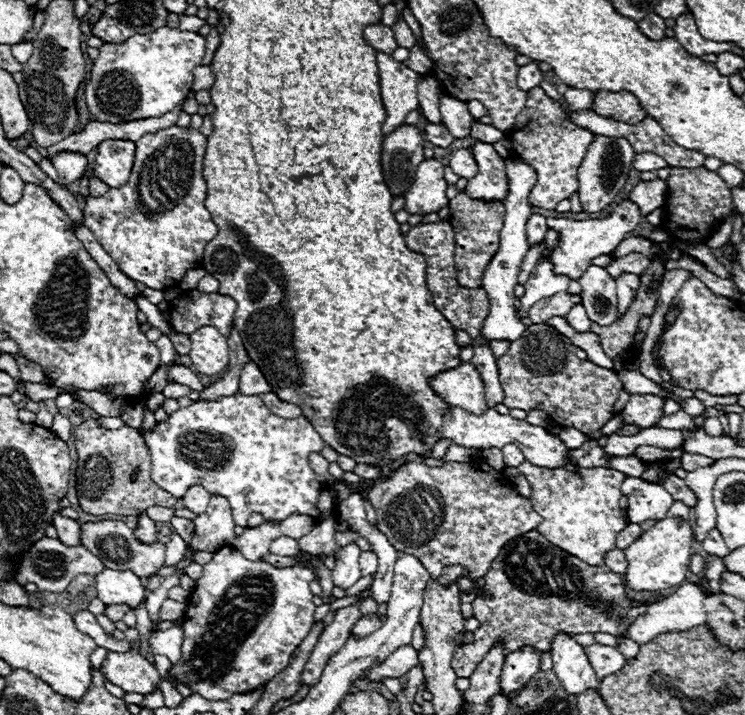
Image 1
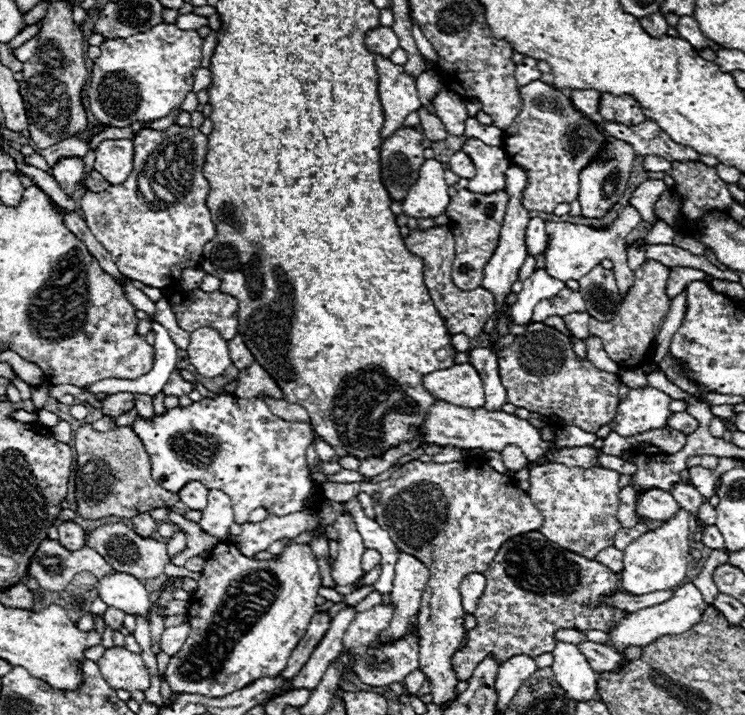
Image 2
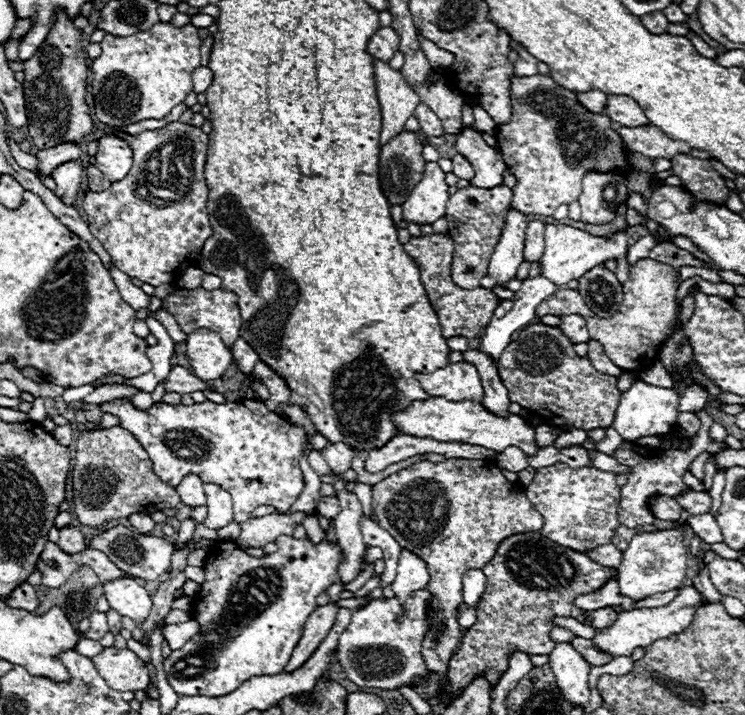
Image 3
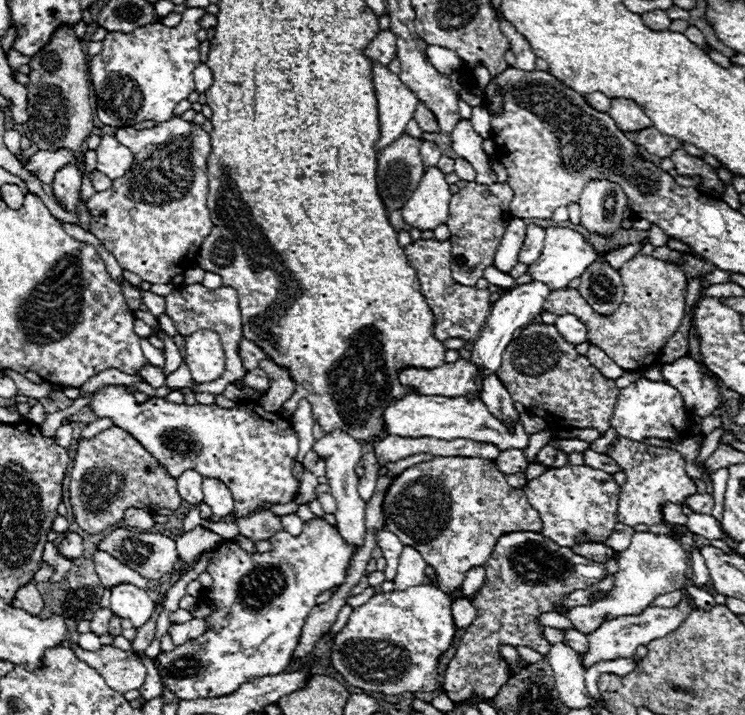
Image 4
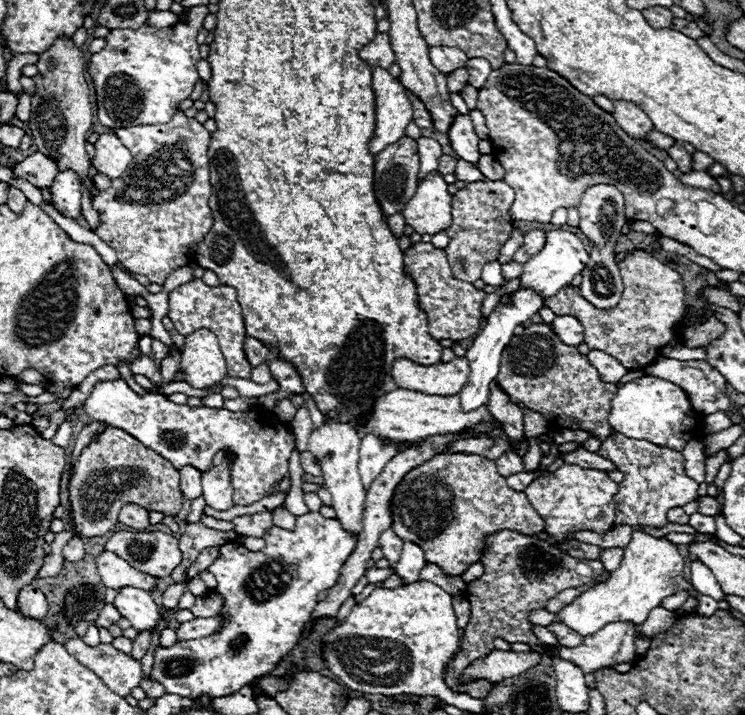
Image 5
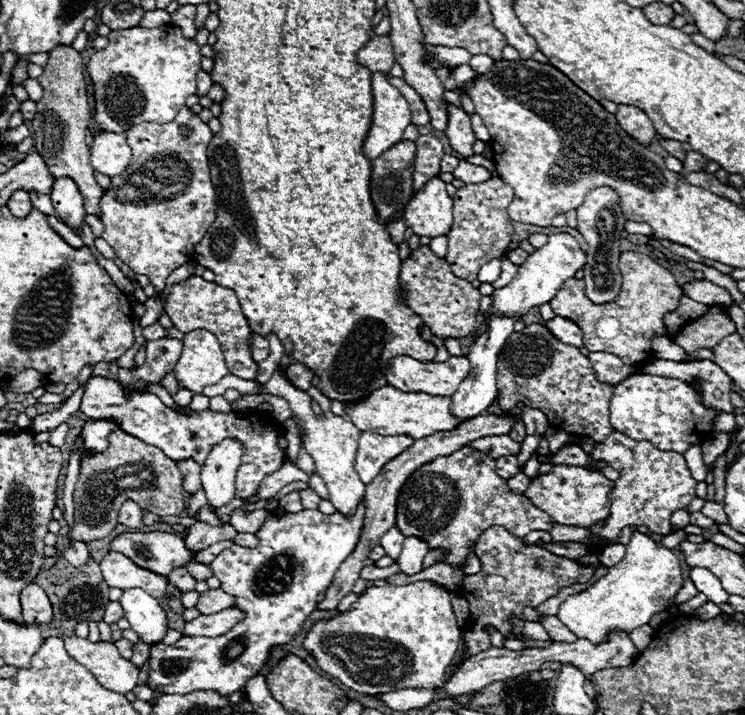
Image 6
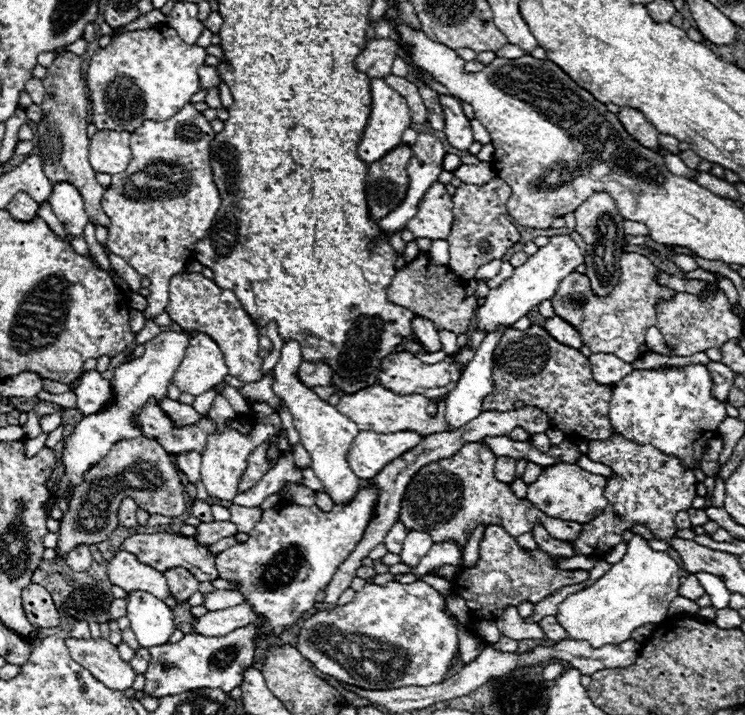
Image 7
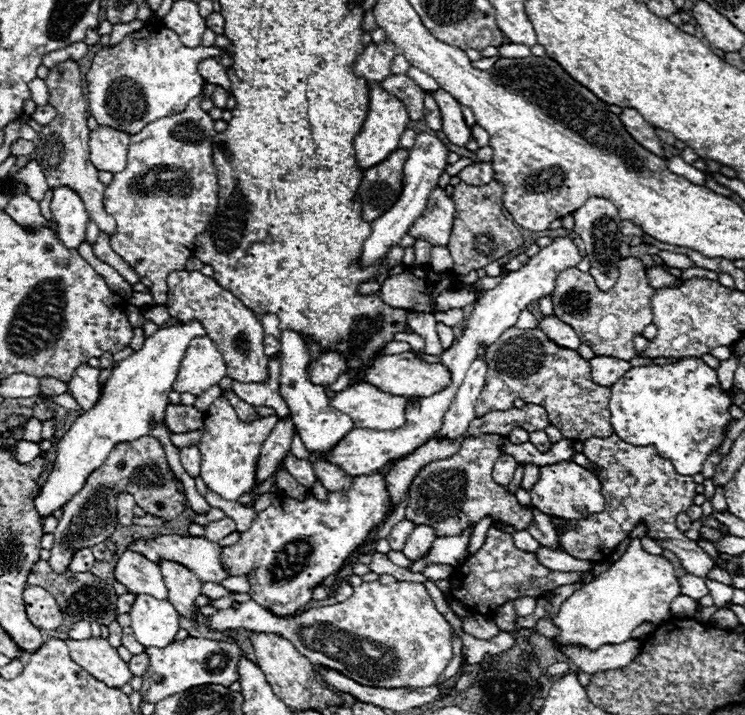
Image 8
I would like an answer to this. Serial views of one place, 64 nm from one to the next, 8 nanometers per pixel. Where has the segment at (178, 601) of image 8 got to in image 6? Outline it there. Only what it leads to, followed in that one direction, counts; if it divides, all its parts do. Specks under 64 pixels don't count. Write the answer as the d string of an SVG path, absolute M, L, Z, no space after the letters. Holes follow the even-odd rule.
M182 566L182 568L176 568L174 572L170 572L168 580L180 590L180 592L186 592L186 590L194 590L194 584L196 580L188 574L188 568Z

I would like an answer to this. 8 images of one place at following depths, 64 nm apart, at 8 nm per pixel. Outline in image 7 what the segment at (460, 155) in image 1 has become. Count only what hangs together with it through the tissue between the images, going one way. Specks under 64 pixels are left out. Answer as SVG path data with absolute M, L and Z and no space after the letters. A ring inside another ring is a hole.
M478 162L476 166L462 164L454 170L454 176L460 178L464 184L484 184L496 176L490 162Z

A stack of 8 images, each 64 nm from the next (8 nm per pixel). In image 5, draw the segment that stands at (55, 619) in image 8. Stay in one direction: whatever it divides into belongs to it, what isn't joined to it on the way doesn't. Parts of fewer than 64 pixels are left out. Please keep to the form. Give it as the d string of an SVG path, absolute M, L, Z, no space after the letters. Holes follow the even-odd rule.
M28 584L26 588L20 590L16 606L18 606L18 612L22 612L24 616L30 616L30 618L36 618L36 620L42 620L48 612L46 596L34 584Z

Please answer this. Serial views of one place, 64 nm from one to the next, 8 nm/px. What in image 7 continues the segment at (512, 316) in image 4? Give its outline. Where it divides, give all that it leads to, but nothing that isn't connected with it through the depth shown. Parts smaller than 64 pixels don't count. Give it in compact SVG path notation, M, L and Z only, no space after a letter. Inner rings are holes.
M498 326L494 332L488 332L482 340L482 344L476 348L474 358L470 360L470 364L464 370L464 376L460 378L460 382L456 384L454 392L448 394L446 398L446 420L450 424L450 430L460 428L462 424L466 424L468 420L474 420L480 412L482 412L482 404L484 398L488 394L494 392L494 380L492 380L492 366L494 366L494 350L502 338L502 334L508 330L510 326Z

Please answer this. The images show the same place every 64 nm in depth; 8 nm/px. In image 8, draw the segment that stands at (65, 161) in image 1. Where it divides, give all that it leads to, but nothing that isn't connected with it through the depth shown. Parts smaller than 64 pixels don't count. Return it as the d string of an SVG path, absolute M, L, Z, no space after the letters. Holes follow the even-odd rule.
M68 186L54 188L50 210L54 220L58 222L56 236L60 238L60 242L68 248L78 248L78 244L86 238L88 224L88 214L80 196Z

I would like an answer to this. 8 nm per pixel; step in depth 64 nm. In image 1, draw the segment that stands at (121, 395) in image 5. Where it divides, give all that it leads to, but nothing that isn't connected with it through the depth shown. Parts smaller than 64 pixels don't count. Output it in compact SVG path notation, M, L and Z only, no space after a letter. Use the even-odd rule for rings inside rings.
M236 392L212 402L198 400L192 406L170 414L166 422L156 424L156 428L152 432L144 432L144 436L154 460L152 480L160 488L176 498L182 498L190 486L204 486L210 494L220 494L230 502L234 522L238 526L246 526L250 514L254 512L262 514L266 522L282 522L292 514L310 516L314 522L340 516L328 484L322 484L308 464L308 456L326 446L314 426L304 416L286 420L272 414L258 396L244 396Z

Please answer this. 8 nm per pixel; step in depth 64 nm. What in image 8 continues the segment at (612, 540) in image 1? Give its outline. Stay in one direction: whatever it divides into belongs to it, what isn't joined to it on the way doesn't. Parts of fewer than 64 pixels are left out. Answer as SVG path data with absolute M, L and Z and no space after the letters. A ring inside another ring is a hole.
M558 462L540 468L540 480L530 488L532 506L552 518L564 520L582 520L590 514L602 512L606 500L602 496L602 484L596 474L584 470L574 462Z

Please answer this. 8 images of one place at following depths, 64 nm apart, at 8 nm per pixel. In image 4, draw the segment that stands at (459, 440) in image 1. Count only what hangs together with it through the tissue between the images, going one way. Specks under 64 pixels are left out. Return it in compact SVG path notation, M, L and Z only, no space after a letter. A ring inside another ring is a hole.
M410 394L404 400L392 400L390 406L384 412L384 420L388 426L388 432L394 436L406 436L406 438L438 438L438 440L454 440L454 438L466 438L474 442L492 444L500 450L506 448L528 448L530 434L524 432L522 424L514 424L514 432L508 430L506 424L502 424L498 418L494 418L488 408L480 400L468 400L464 396L458 398L446 398L446 396L424 396L424 394Z

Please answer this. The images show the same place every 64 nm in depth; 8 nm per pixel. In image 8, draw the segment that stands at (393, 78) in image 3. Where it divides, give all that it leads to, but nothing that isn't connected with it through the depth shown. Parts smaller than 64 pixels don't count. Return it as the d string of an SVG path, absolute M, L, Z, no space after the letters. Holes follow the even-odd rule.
M374 82L370 86L370 108L368 108L366 122L362 126L360 136L354 140L358 166L366 170L366 168L370 168L370 166L386 160L386 156L392 154L398 148L400 136L404 134L408 122L410 122L410 116L408 116L406 104L402 100L398 100L396 96L392 96L390 92L386 92L380 82Z

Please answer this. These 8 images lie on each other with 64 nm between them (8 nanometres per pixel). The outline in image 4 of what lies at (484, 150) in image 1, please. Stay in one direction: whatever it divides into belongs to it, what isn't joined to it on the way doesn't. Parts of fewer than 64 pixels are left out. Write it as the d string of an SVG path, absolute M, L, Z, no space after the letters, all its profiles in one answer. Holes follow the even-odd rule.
M460 120L458 128L454 128L450 138L452 138L454 152L460 158L468 160L472 164L472 168L476 170L476 180L474 182L486 184L486 186L498 182L496 172L490 166L490 160L494 160L494 156L484 152L484 148L482 148L484 138L478 132L474 132L470 120Z

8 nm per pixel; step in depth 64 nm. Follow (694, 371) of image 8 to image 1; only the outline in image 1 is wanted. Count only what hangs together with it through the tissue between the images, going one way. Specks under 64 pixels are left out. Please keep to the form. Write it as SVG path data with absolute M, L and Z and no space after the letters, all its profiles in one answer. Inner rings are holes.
M632 394L626 408L622 410L624 424L638 424L642 428L650 428L662 418L662 404L664 398L646 396L646 394Z

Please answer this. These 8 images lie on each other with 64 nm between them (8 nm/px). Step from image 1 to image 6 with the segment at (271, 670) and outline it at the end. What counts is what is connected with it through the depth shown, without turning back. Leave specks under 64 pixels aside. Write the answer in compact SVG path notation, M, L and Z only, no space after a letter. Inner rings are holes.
M364 502L352 520L346 520L340 512L326 516L318 510L302 510L298 514L286 514L282 520L268 516L264 526L256 534L260 538L258 548L244 548L232 544L230 548L222 550L222 554L216 556L210 568L214 576L220 580L220 590L234 596L236 602L234 606L244 612L244 618L222 636L180 638L172 646L166 646L162 642L154 644L150 648L148 686L160 688L162 694L190 694L196 690L214 690L222 696L230 696L232 692L242 690L246 682L268 664L268 656L274 646L286 646L298 636L304 620L314 612L318 604L318 594L332 584L340 564L354 552L360 538L362 522L364 522Z

